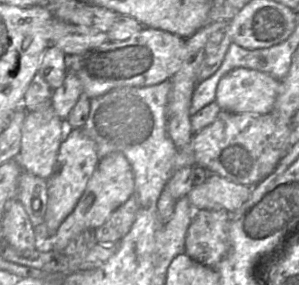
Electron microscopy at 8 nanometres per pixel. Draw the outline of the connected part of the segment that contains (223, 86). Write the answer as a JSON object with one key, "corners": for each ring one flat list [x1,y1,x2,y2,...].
{"corners":[[236,68,218,82,215,101,221,110,236,114,268,114,273,110,280,81,266,73,246,68]]}

